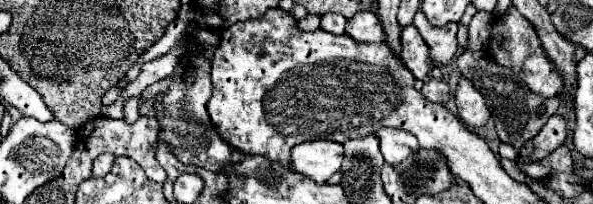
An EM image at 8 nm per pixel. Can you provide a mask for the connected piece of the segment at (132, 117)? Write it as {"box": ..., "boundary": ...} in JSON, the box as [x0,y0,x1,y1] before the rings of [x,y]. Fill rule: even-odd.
{"box":[125,99,139,123],"boundary":[[[129,99],[125,105],[125,121],[133,123],[139,119],[139,99]]]}

